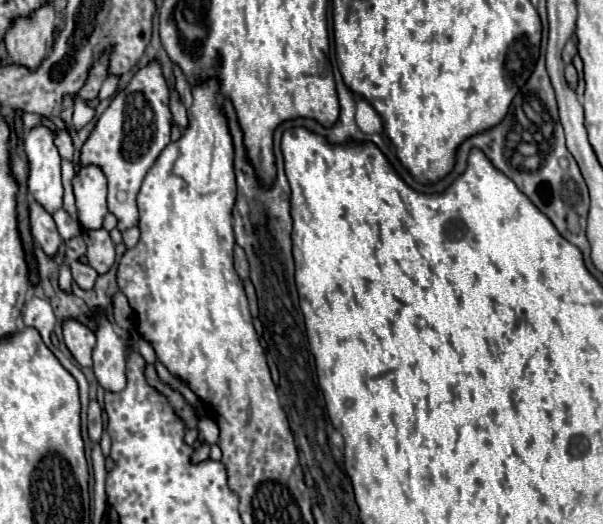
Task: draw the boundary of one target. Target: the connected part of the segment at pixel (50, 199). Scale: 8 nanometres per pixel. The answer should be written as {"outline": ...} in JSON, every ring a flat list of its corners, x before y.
{"outline":[[38,126,26,136,28,158,28,192,48,212,63,206,64,189,61,178,61,157,54,144,54,132,48,126]]}

